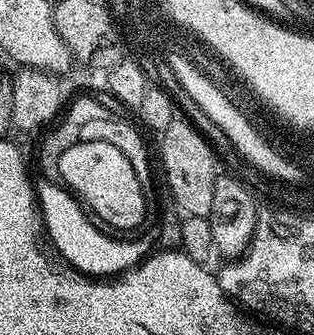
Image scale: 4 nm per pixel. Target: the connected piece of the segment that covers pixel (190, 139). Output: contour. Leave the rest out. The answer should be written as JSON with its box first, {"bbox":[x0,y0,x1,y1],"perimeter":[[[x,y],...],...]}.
{"bbox":[159,116,217,218],"perimeter":[[[182,116],[174,117],[169,126],[162,130],[160,138],[163,138],[159,142],[159,158],[163,161],[161,174],[167,180],[169,197],[175,202],[177,210],[189,218],[210,218],[213,208],[213,188],[217,177],[217,171],[215,171],[217,155],[215,151],[211,149],[201,131]]]}

